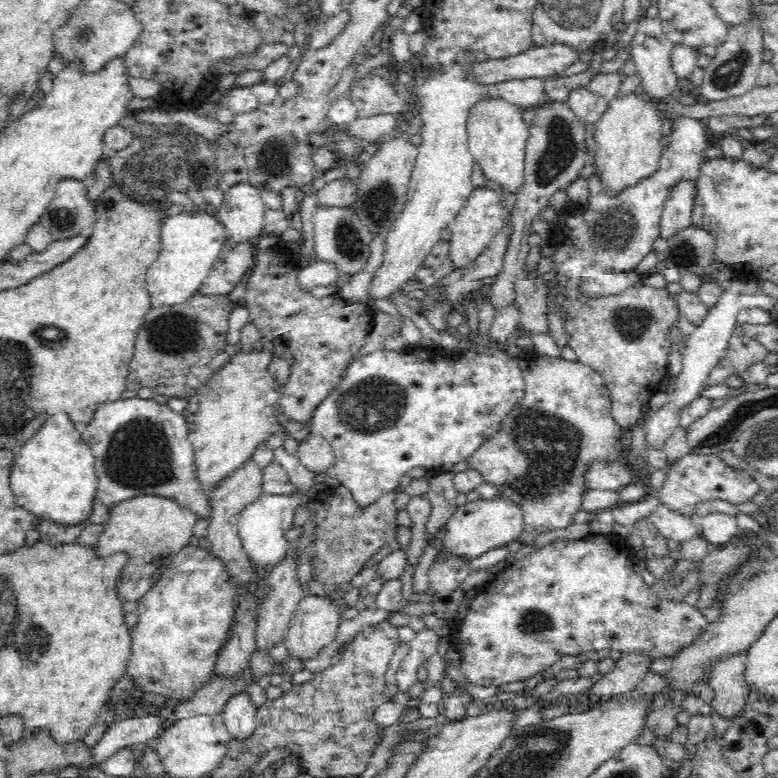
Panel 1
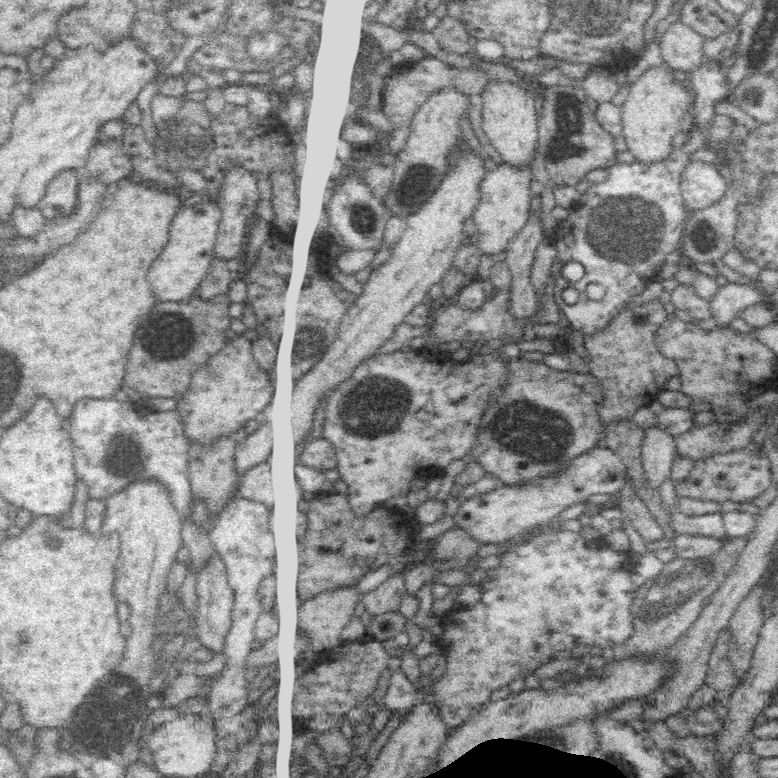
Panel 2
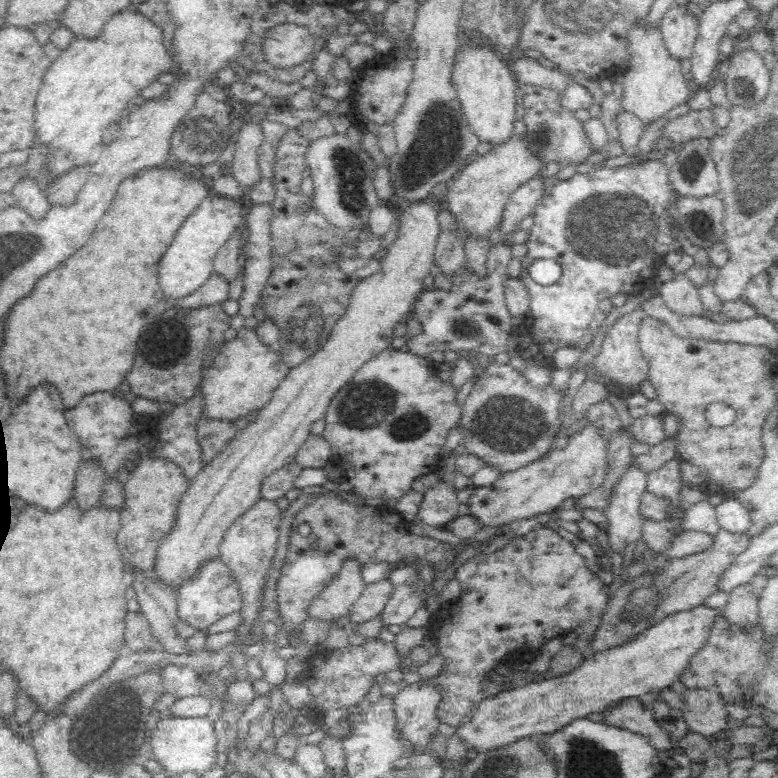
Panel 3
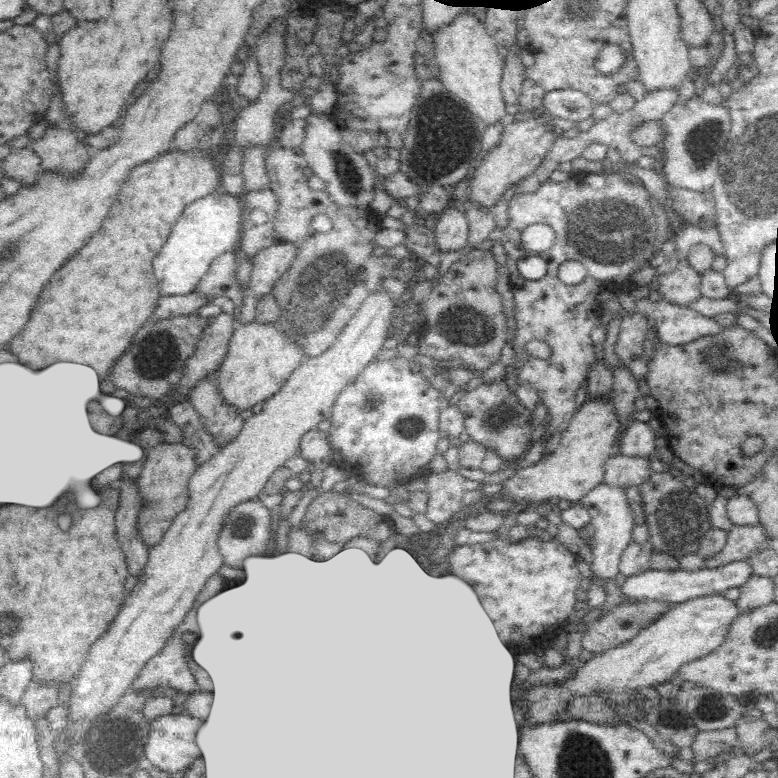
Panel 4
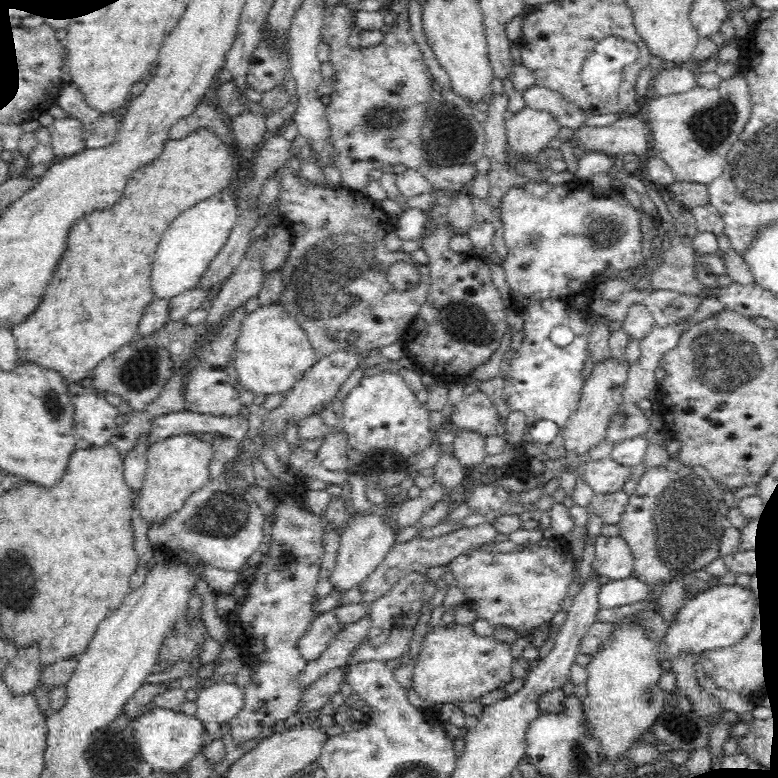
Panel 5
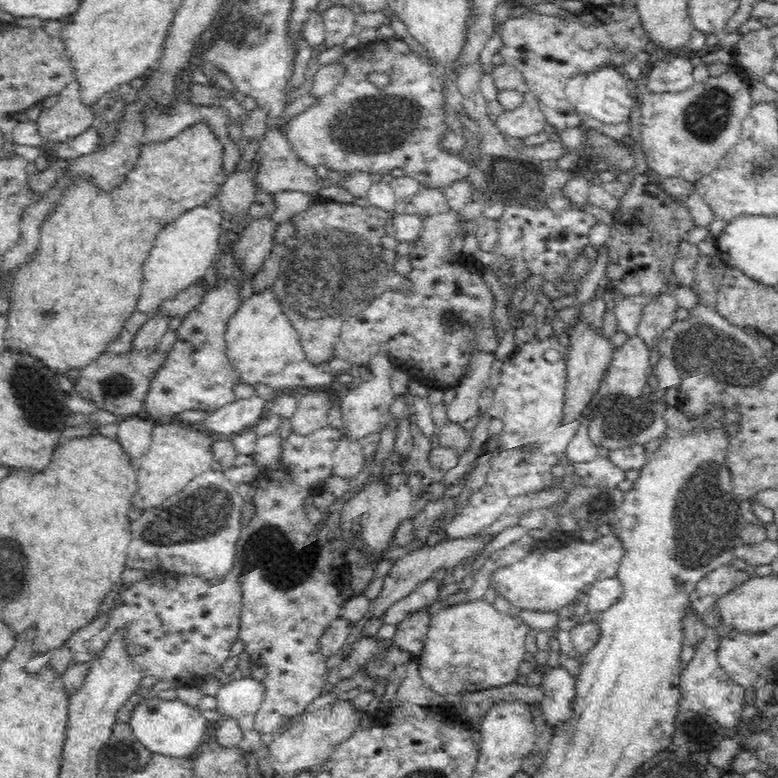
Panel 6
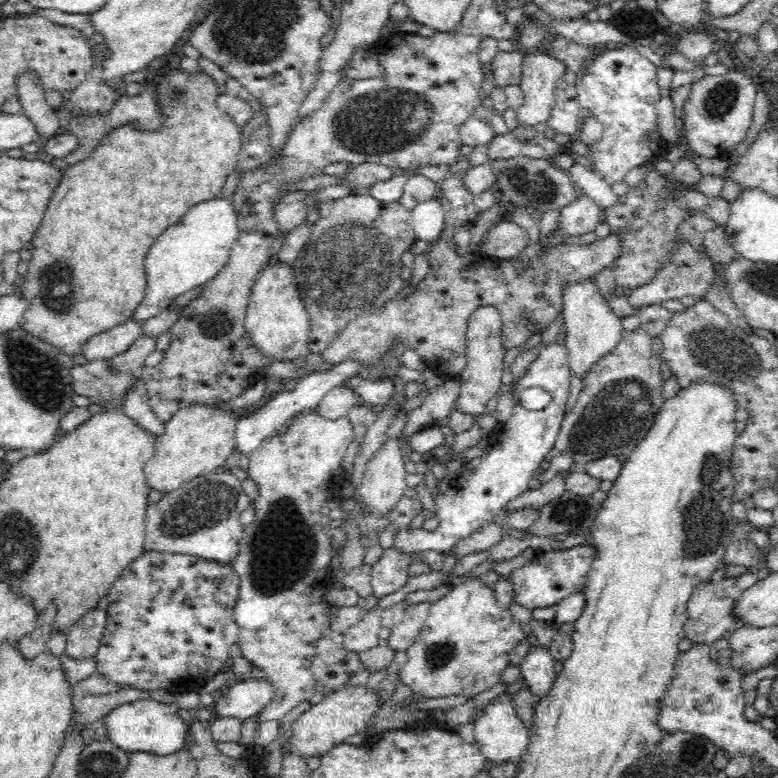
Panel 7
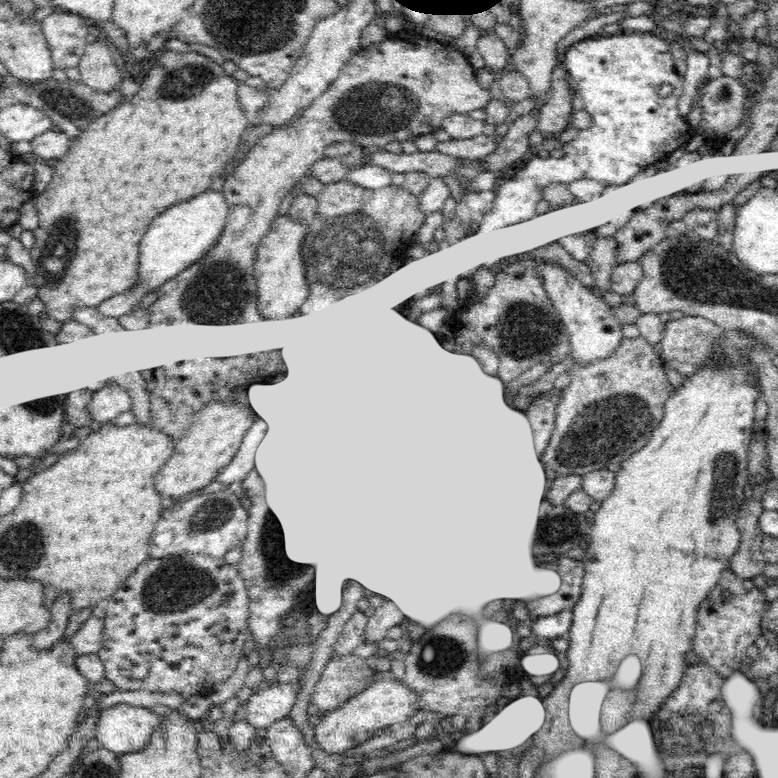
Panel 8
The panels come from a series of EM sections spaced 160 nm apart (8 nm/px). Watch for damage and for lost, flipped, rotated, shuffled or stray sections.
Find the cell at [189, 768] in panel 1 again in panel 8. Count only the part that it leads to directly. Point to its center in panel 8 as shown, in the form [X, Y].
[125, 728]

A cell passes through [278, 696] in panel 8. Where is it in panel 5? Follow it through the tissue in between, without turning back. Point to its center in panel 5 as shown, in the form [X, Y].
[221, 703]

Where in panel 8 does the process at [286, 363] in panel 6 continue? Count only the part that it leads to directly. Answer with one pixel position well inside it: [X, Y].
[281, 280]

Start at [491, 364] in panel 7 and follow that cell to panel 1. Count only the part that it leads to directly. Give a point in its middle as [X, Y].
[564, 422]

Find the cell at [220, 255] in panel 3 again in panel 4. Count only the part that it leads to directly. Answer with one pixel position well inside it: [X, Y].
[220, 281]

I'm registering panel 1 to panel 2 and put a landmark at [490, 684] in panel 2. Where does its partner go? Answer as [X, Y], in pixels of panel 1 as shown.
[488, 681]

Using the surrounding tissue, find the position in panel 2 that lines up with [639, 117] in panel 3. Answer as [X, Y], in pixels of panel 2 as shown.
[650, 118]

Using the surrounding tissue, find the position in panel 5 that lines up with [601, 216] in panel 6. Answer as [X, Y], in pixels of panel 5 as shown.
[612, 212]

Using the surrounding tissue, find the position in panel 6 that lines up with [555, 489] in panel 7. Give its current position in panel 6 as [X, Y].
[566, 485]

